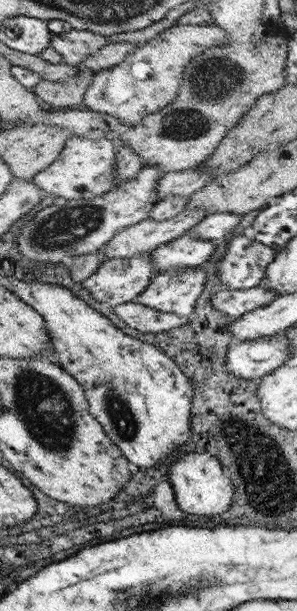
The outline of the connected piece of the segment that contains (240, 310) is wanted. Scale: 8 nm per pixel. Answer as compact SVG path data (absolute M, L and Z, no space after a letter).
M261 285L246 290L225 289L211 296L211 306L220 314L238 318L247 312L268 306L277 296L275 290Z

